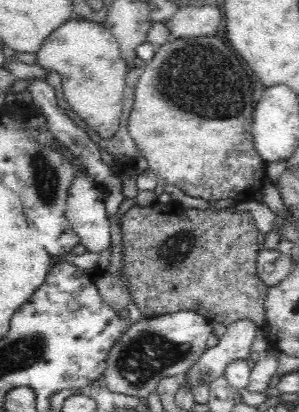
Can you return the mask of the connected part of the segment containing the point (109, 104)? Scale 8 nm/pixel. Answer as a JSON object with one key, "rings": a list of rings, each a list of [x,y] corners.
{"rings":[[[70,19],[50,35],[36,55],[42,69],[60,76],[62,93],[70,109],[96,135],[110,139],[119,128],[128,70],[117,40],[104,23]]]}

